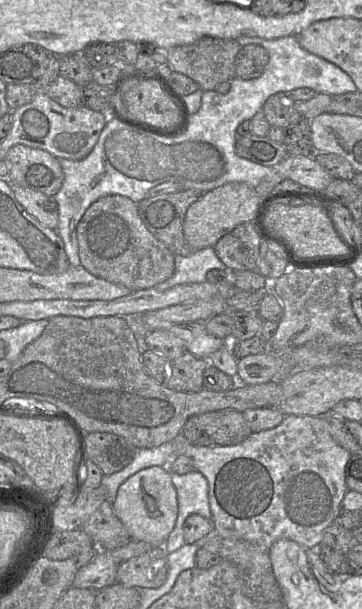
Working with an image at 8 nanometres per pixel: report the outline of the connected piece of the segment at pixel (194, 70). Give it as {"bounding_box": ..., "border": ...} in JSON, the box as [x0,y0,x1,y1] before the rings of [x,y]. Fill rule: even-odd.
{"bounding_box":[163,38,241,91],"border":[[[202,38],[189,45],[163,50],[173,71],[187,75],[197,82],[203,91],[216,90],[223,82],[236,77],[235,61],[241,45],[235,39]]]}

